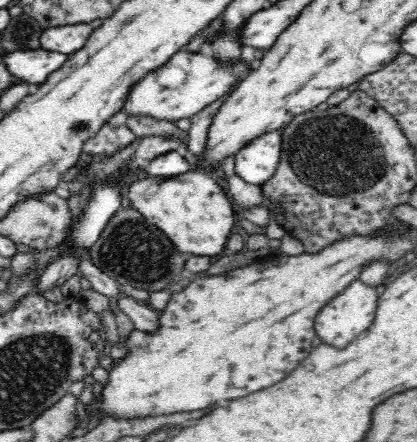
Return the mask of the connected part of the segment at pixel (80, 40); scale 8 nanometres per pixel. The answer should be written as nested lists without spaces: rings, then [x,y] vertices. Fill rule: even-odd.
[[[74,24],[72,26],[56,26],[42,30],[40,43],[44,49],[70,55],[83,48],[93,32],[90,24]]]

